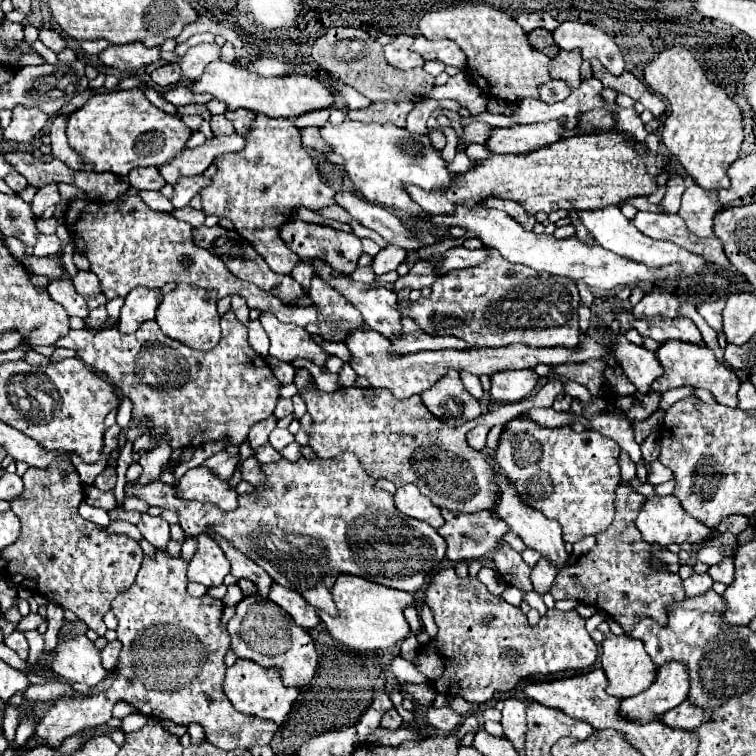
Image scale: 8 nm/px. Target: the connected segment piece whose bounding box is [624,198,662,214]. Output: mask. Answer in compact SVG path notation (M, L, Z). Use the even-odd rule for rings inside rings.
M632 198L632 200L626 200L624 204L634 204L636 210L646 210L646 212L656 212L656 214L662 212L662 206L660 204L650 204L648 198Z

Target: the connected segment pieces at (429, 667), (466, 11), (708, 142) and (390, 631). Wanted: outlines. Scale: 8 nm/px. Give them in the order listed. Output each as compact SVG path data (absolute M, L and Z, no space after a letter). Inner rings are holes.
M454 566L442 568L434 574L430 580L424 602L434 612L434 620L438 626L438 634L430 638L428 644L418 648L418 656L414 660L414 666L424 674L424 678L434 686L438 694L448 696L460 696L466 702L488 702L496 690L508 692L514 690L518 684L526 680L546 678L556 672L566 670L588 670L596 658L598 658L598 646L590 638L588 630L584 628L586 620L576 614L576 610L562 612L562 610L548 610L544 618L536 626L530 626L526 614L504 602L500 596L494 596L488 592L488 588L478 582L476 578L458 578L454 572Z
M466 4L428 12L418 24L422 36L428 40L454 40L466 54L468 74L486 96L506 102L520 102L524 98L540 100L538 88L550 80L548 58L528 44L524 30L502 10L486 4Z
M682 46L664 50L656 60L646 64L644 78L648 86L656 94L664 94L670 104L670 112L660 134L664 146L678 158L682 168L700 188L728 188L728 168L738 158L740 144L744 140L740 108L726 96L720 86L706 78L700 64Z
M342 574L340 578L336 578L336 582L332 586L332 598L338 606L338 614L330 616L330 614L318 610L318 616L322 618L326 630L336 640L340 640L342 644L346 644L350 648L356 648L356 650L390 648L410 634L408 622L402 614L402 608L414 604L412 594L408 594L408 592L386 588L382 584L374 584L360 576Z

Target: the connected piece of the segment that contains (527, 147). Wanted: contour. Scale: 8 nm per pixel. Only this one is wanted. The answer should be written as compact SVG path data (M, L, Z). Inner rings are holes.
M542 122L532 126L514 124L508 128L494 128L484 146L496 154L528 154L554 144L562 132L566 130L560 122Z

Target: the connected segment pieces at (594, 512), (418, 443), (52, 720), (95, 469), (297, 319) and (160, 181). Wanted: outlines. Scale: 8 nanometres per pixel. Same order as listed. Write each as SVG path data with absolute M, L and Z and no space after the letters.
M526 416L506 422L504 428L506 430L500 434L496 448L498 472L504 474L516 486L516 492L520 494L524 504L532 506L534 510L540 510L550 520L560 522L564 542L574 544L580 538L598 534L610 526L610 522L614 520L614 492L620 482L620 446L616 446L616 442L604 438L602 434L596 434L596 430L574 432L570 426L546 428Z
M300 368L296 372L294 384L298 386L298 392L308 406L308 414L314 420L312 428L308 430L308 436L310 436L308 446L314 450L316 456L334 458L340 452L348 450L358 456L360 464L374 478L390 480L396 484L396 488L404 484L416 484L420 492L426 494L442 510L452 510L452 512L462 512L462 514L472 514L480 510L494 512L496 502L498 502L498 488L494 482L492 464L488 462L484 452L472 450L466 444L466 432L470 430L472 422L462 424L458 428L450 428L444 420L438 420L428 412L420 396L398 400L392 394L388 394L388 390L374 390L374 388L340 388L330 394L322 390L312 392L306 388L308 380L310 380L308 370Z
M156 550L152 558L144 556L136 582L112 600L122 652L110 688L92 696L74 694L58 698L38 724L38 738L58 748L74 734L106 724L112 718L116 702L128 702L148 718L170 720L182 726L192 722L200 724L206 732L206 740L220 750L270 744L278 726L270 720L236 712L224 696L224 654L230 648L228 630L220 624L224 602L210 596L192 598L186 592L186 568L186 560L180 556L174 558L166 550Z
M73 453L71 462L76 468L82 484L84 486L90 486L94 483L96 476L106 468L108 460L105 458L96 463L88 464L76 453Z
M126 196L124 202L114 200L98 208L92 200L72 200L64 224L76 244L78 252L90 260L90 270L98 276L102 294L112 298L126 298L136 286L162 288L164 284L192 284L202 290L216 292L216 300L224 296L240 296L250 310L270 312L280 322L298 326L318 324L318 310L314 306L296 308L280 302L276 296L266 294L250 282L242 282L228 272L220 258L192 242L192 226L176 220L172 214L150 210L140 196Z
M152 166L150 168L136 168L128 176L118 176L118 180L122 180L122 182L128 180L128 184L136 190L160 190L166 184L164 178L160 176L158 168L152 168Z

